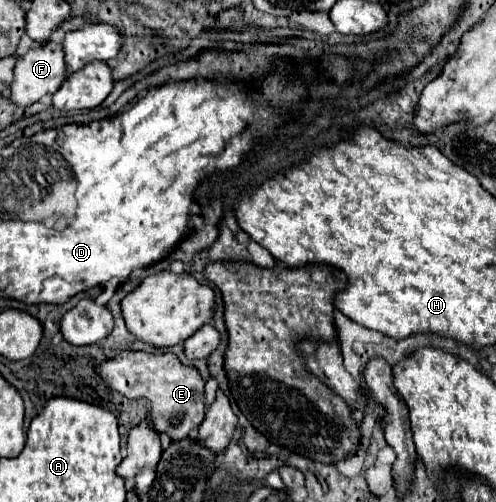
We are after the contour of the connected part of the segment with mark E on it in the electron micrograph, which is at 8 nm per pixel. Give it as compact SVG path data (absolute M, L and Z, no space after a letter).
M122 352L96 366L104 384L120 392L128 400L148 400L150 424L156 432L164 432L172 442L186 438L204 420L204 380L196 368L184 366L176 354L148 354L148 352Z

